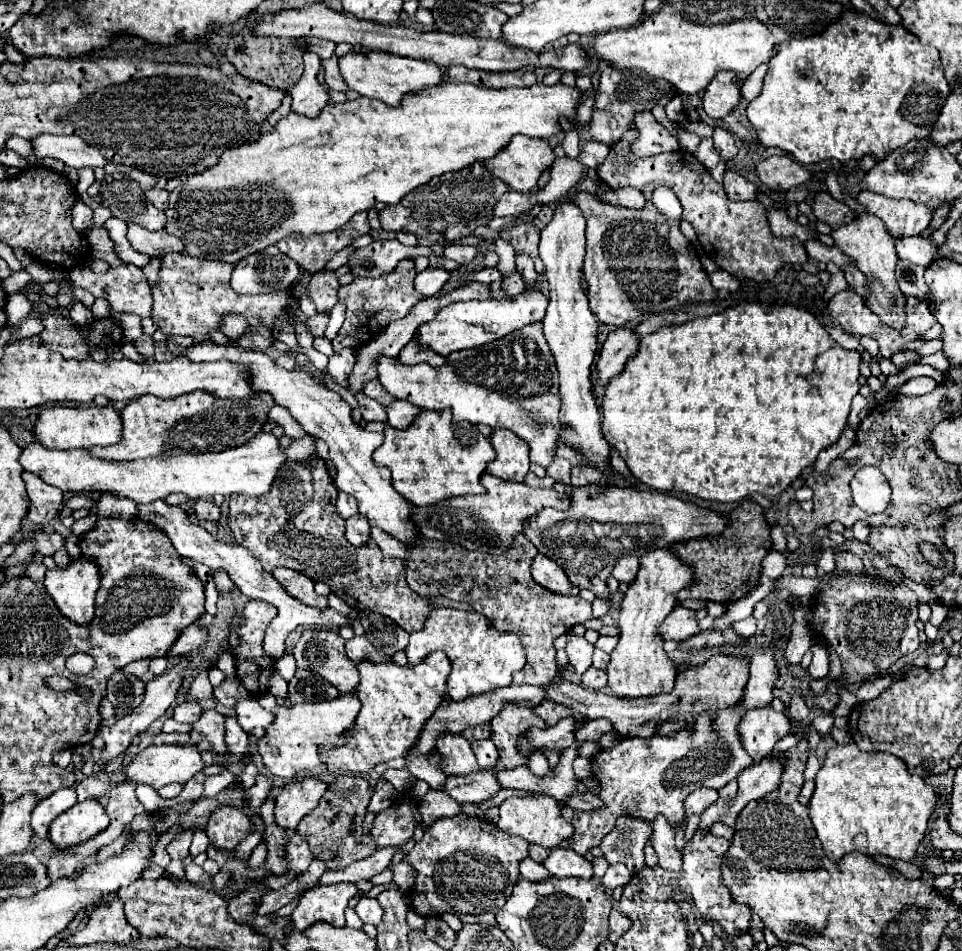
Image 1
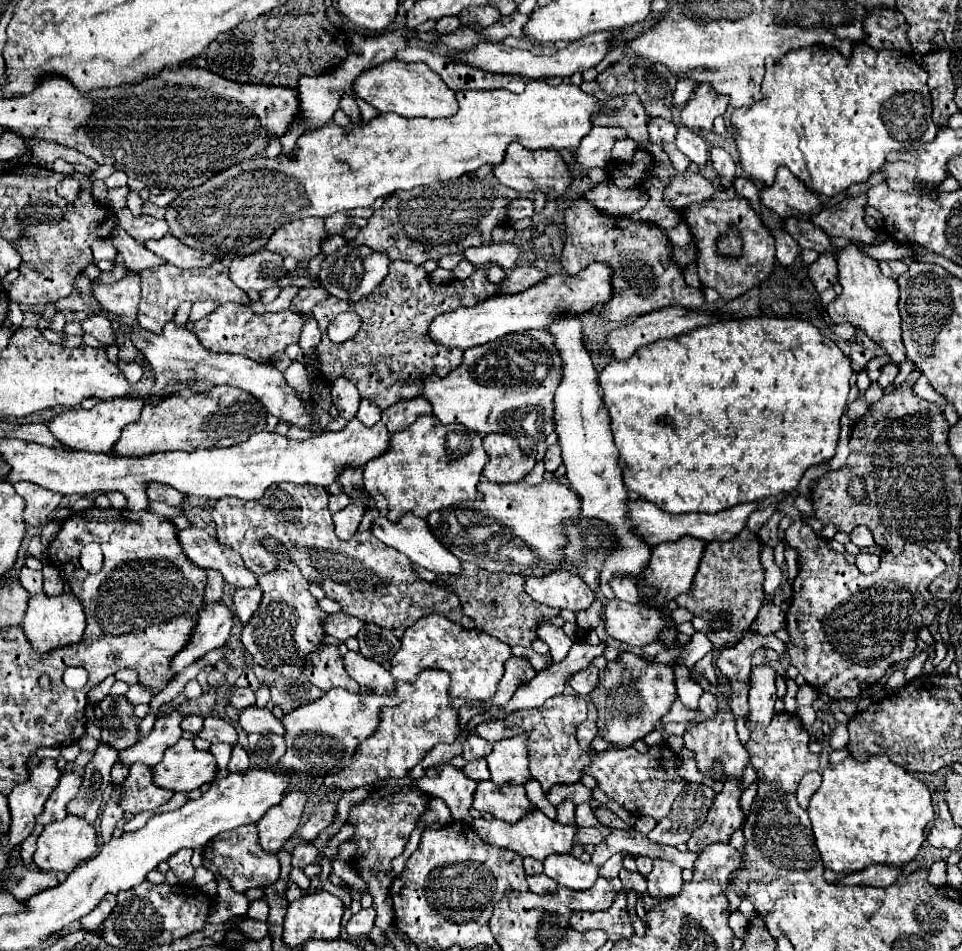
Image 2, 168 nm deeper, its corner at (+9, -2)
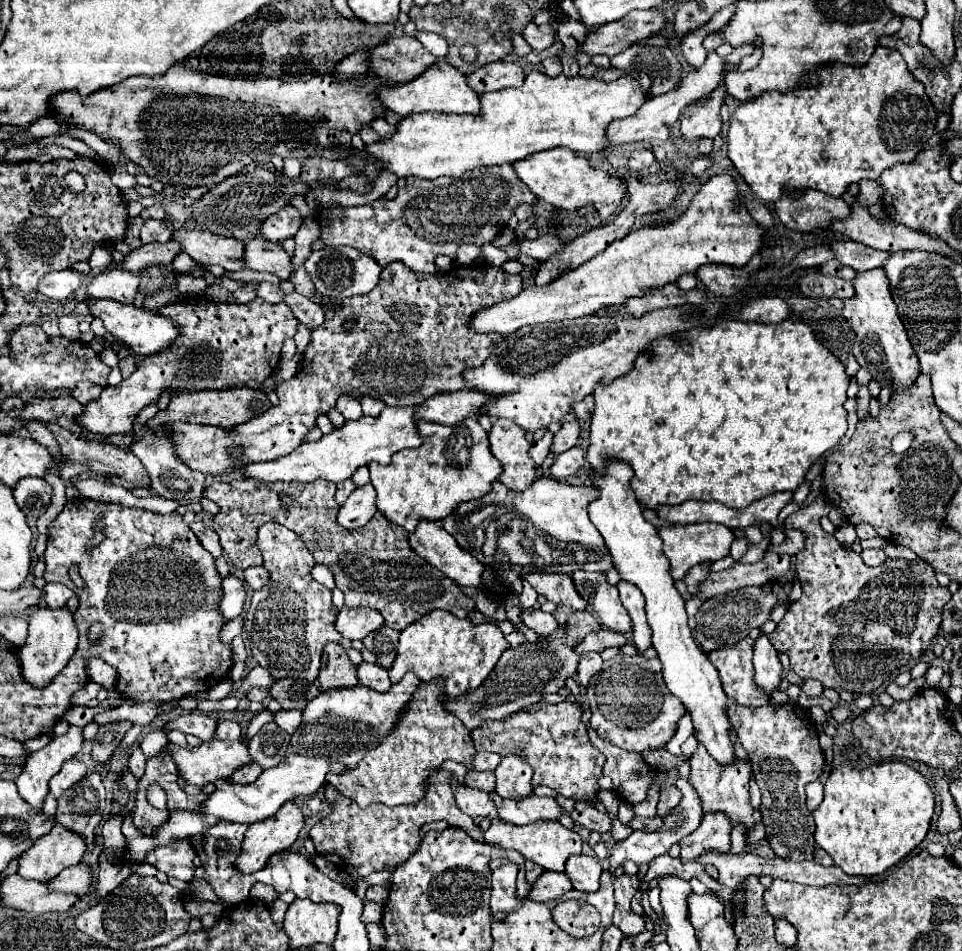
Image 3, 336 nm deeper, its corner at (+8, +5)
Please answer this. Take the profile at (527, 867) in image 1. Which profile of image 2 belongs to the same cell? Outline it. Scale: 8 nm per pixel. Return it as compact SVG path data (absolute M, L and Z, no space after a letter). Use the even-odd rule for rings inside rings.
M537 874L537 876L527 876L527 884L531 888L531 892L535 894L555 894L555 890L559 888L551 878L547 878L545 874Z

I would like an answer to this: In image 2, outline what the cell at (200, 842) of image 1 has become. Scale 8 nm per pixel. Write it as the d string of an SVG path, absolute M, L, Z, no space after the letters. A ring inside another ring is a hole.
M179 850L179 854L173 854L171 858L167 858L169 868L173 870L173 874L177 876L177 880L181 884L187 884L193 880L195 868L191 866L191 854L193 854L193 850Z

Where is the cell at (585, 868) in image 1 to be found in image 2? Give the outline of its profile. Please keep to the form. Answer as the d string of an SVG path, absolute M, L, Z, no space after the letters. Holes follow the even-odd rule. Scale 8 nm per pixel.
M553 854L545 862L545 874L569 890L589 890L599 878L595 864L585 864L569 854Z

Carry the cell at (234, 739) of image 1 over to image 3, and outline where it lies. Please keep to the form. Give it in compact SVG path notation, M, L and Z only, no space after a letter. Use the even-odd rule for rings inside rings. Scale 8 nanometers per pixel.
M246 763L244 767L238 767L234 773L232 773L232 781L236 783L252 783L256 781L256 777L262 773L262 767L258 763Z

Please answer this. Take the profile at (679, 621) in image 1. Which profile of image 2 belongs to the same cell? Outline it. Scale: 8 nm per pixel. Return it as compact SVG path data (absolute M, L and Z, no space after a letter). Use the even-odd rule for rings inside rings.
M617 598L605 600L605 630L613 640L645 646L657 642L659 630L663 630L663 622L655 610L647 610L643 604L631 606L627 602L619 602Z

